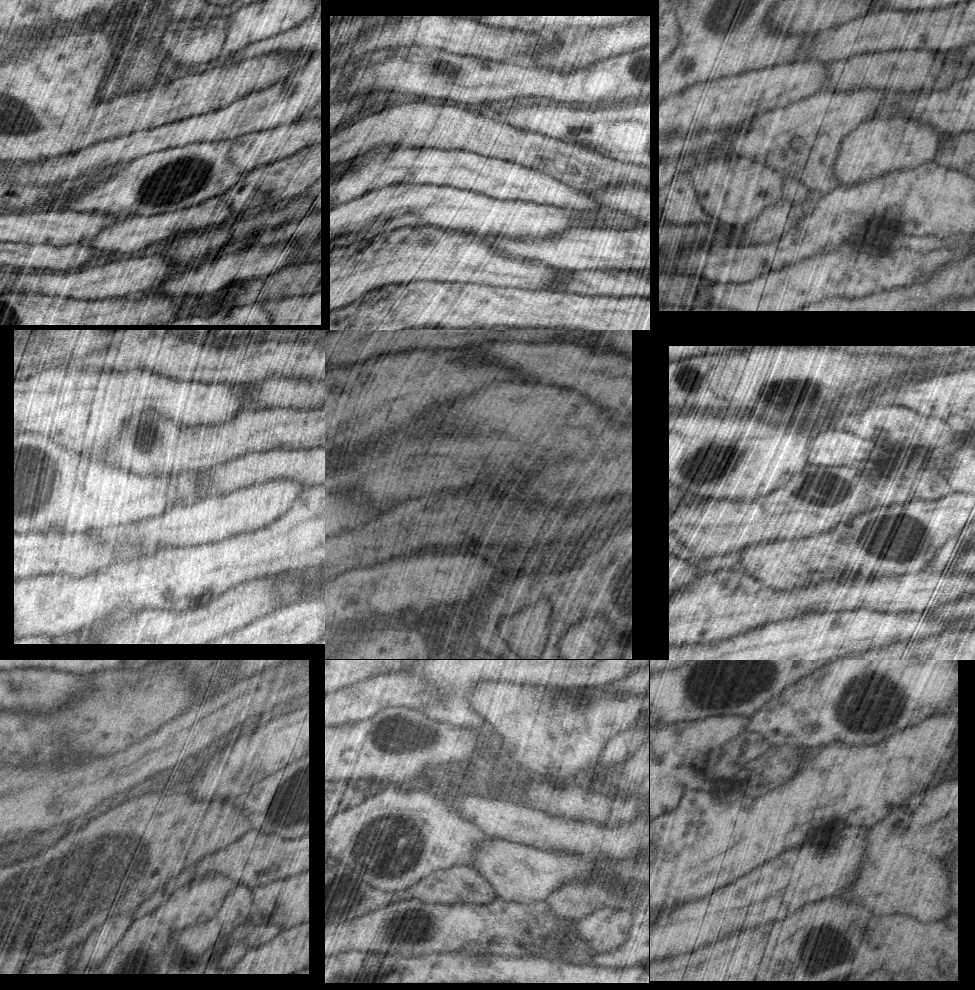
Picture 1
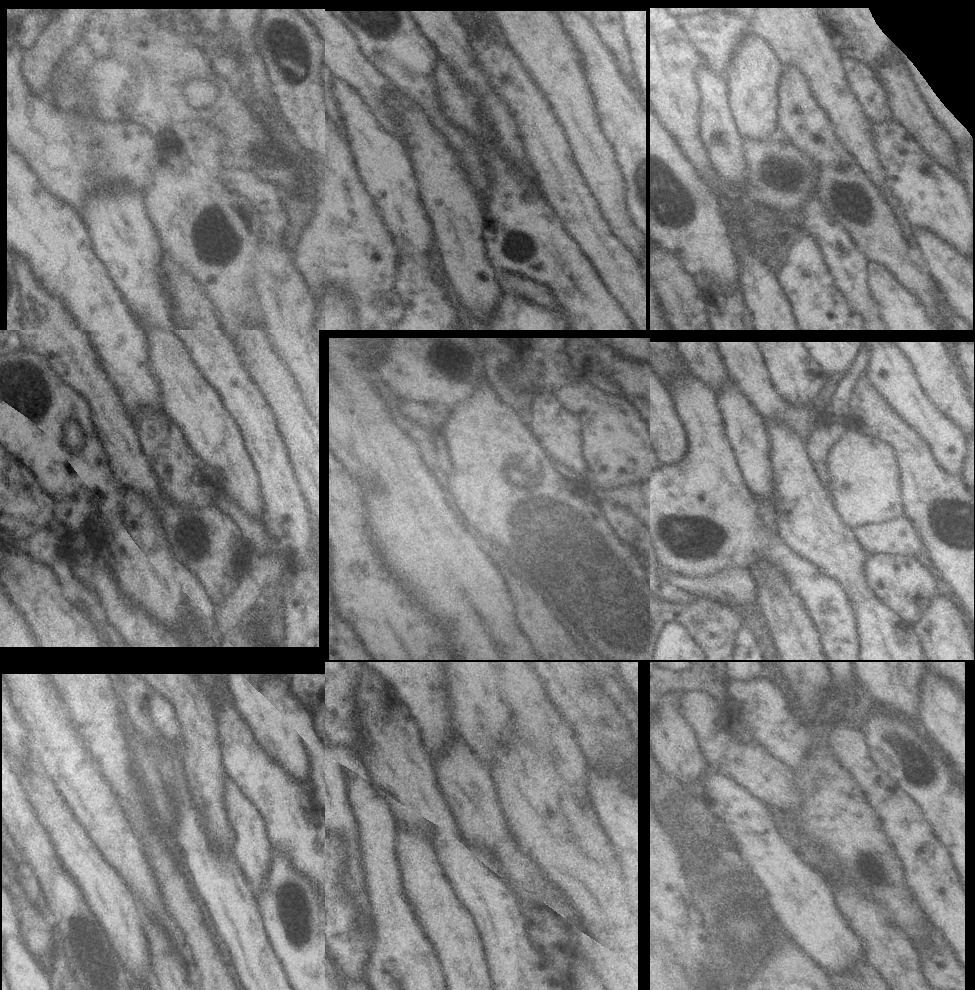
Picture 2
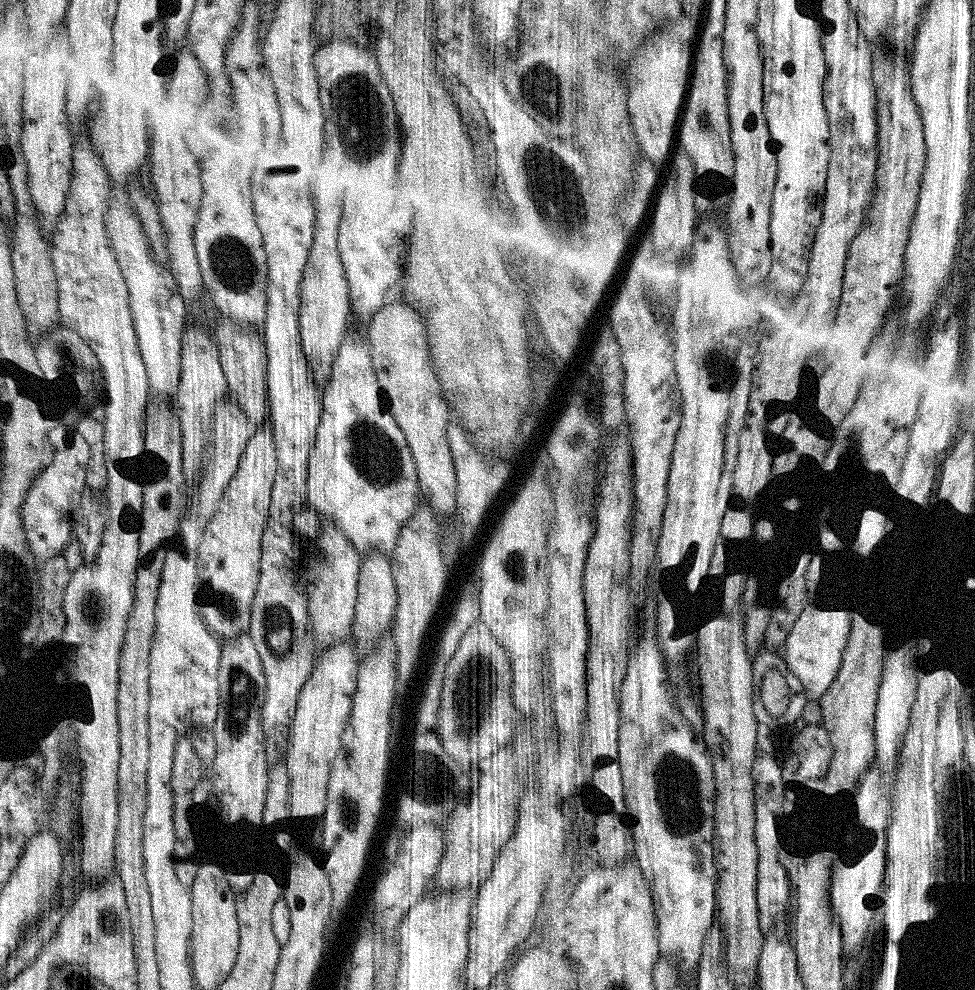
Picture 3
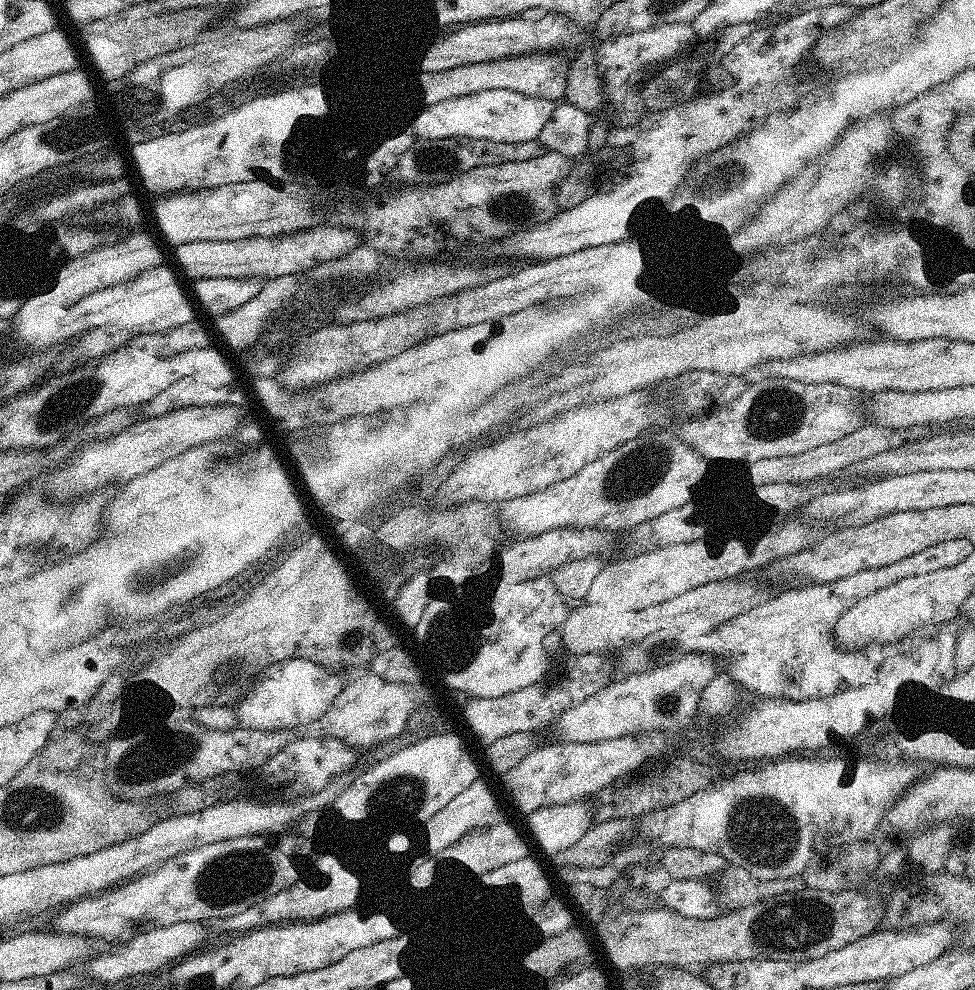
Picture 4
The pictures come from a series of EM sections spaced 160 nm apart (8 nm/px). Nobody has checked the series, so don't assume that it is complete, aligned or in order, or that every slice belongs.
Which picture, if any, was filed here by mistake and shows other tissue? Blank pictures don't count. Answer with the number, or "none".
none

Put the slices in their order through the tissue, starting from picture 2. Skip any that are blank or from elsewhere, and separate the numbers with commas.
2, 1, 4, 3

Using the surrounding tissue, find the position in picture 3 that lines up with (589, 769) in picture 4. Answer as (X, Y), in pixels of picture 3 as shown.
(202, 494)

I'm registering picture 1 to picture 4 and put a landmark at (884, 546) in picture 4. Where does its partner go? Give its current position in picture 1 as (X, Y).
(240, 613)

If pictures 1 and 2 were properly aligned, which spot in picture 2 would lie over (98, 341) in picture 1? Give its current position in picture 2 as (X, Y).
(294, 320)

